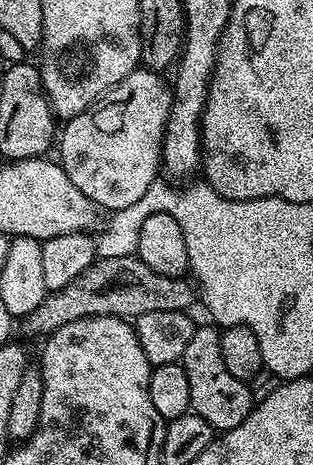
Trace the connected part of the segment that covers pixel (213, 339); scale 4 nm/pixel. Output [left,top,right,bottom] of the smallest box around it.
[180,326,255,433]

